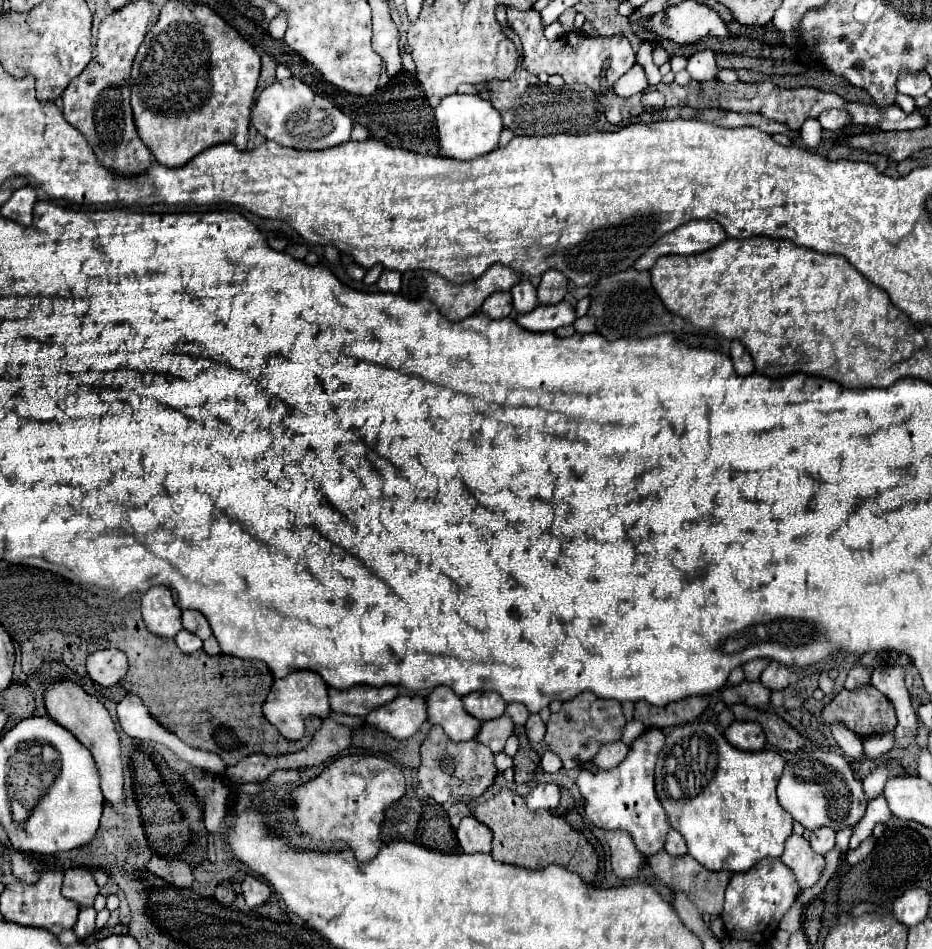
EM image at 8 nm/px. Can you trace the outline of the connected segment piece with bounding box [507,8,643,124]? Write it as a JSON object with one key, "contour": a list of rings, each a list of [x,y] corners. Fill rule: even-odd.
{"contour":[[[507,8],[507,18],[509,18],[509,26],[515,30],[515,34],[519,34],[519,38],[523,42],[523,64],[529,72],[533,72],[533,74],[545,72],[549,76],[559,74],[559,76],[563,76],[565,84],[591,86],[597,92],[601,104],[605,106],[607,120],[613,124],[619,124],[621,120],[639,116],[643,112],[641,94],[637,94],[633,98],[619,98],[613,90],[613,80],[617,80],[623,72],[627,72],[627,64],[633,64],[633,48],[625,36],[615,34],[609,38],[605,38],[605,36],[591,38],[591,36],[585,36],[579,32],[570,32],[555,42],[551,42],[543,36],[543,24],[539,20],[541,16],[537,10],[519,12],[519,10]]]}

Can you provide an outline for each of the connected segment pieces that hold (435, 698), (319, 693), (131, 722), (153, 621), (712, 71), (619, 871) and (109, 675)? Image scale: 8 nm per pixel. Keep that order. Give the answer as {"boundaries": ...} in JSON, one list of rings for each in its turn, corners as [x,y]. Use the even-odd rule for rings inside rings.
{"boundaries":[[[[445,686],[435,688],[427,696],[427,710],[429,710],[429,722],[441,724],[445,734],[453,742],[473,740],[479,734],[481,720],[473,718],[465,708],[461,698]]],[[[299,670],[281,680],[275,680],[263,704],[263,714],[287,740],[299,740],[303,736],[303,722],[307,716],[327,718],[331,714],[327,684],[321,680],[321,676],[317,676],[317,672],[309,670]]],[[[127,694],[117,704],[117,720],[119,720],[123,732],[129,734],[131,738],[153,740],[153,742],[165,744],[169,748],[177,748],[177,736],[171,730],[167,730],[165,726],[161,726],[151,716],[147,706],[135,694]]],[[[153,586],[141,596],[141,614],[149,632],[157,636],[175,638],[181,630],[181,610],[165,586]]],[[[701,50],[697,54],[693,54],[689,58],[687,64],[687,72],[691,74],[693,80],[697,82],[707,82],[707,80],[715,80],[717,78],[717,64],[715,64],[715,54],[711,50]]],[[[605,832],[607,844],[611,846],[611,862],[613,872],[619,878],[633,878],[641,870],[645,856],[637,852],[633,840],[629,840],[627,832]]],[[[99,650],[87,658],[87,672],[101,686],[115,686],[127,674],[129,662],[121,650]]]]}

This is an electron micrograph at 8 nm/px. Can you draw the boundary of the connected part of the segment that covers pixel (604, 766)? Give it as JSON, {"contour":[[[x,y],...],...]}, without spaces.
{"contour":[[[613,742],[613,744],[603,744],[601,750],[597,752],[597,756],[593,758],[593,762],[601,768],[601,770],[611,770],[615,768],[619,762],[625,760],[629,752],[629,746],[623,742]]]}

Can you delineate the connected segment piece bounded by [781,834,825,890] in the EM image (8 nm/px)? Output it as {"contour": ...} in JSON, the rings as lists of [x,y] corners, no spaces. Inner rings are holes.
{"contour":[[[793,834],[785,842],[785,852],[783,852],[781,860],[795,874],[801,890],[813,888],[819,882],[823,868],[825,868],[825,858],[815,854],[811,850],[809,842],[803,836],[797,836],[797,834]]]}

